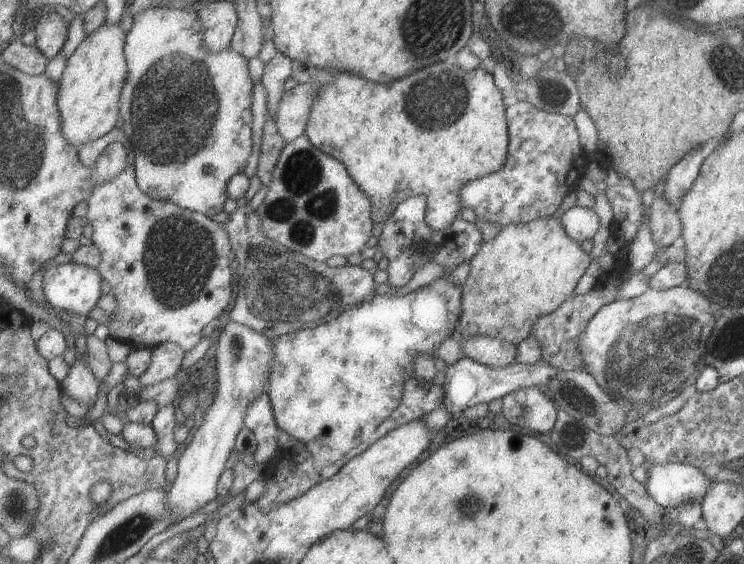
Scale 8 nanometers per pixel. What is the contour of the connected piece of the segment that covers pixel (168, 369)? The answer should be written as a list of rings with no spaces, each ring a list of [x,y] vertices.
[[[165,342],[152,349],[151,366],[139,377],[142,386],[161,384],[165,380],[175,378],[185,358],[185,350],[177,343]]]

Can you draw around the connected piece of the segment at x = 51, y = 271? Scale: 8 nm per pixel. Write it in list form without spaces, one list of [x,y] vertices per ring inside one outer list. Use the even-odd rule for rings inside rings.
[[[69,262],[44,270],[42,289],[53,307],[87,315],[99,302],[103,277],[99,269]]]

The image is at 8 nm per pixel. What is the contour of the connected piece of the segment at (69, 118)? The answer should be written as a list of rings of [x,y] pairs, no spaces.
[[[105,22],[93,34],[87,35],[67,59],[60,79],[59,108],[65,138],[77,149],[109,134],[119,122],[121,95],[129,72],[125,52],[127,35],[119,24]]]

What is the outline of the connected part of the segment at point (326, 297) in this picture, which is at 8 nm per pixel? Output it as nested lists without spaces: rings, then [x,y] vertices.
[[[241,202],[224,224],[239,262],[235,277],[237,304],[232,308],[230,318],[259,334],[265,334],[267,338],[292,336],[299,329],[331,322],[349,306],[364,303],[377,292],[378,284],[373,271],[349,264],[331,267],[327,262],[310,259],[265,236],[259,212],[248,202]]]

